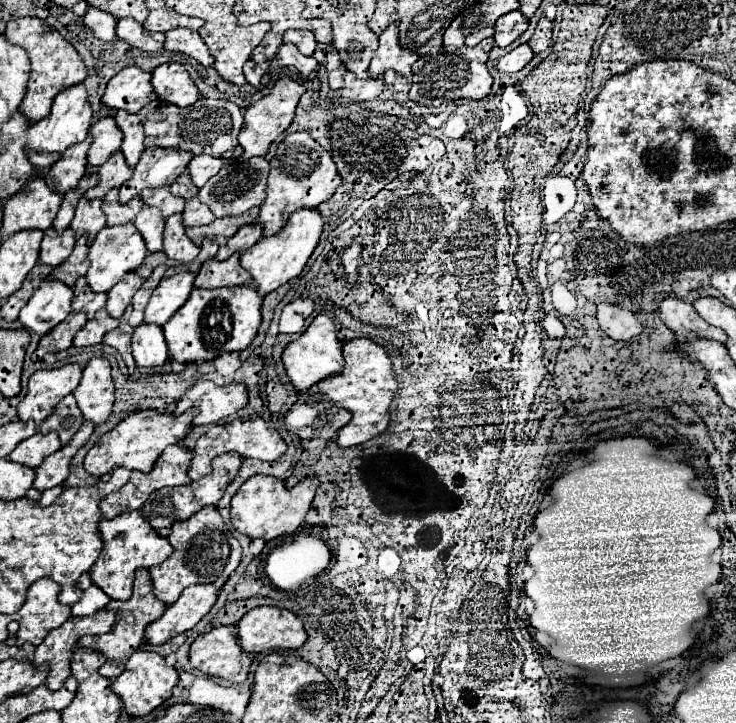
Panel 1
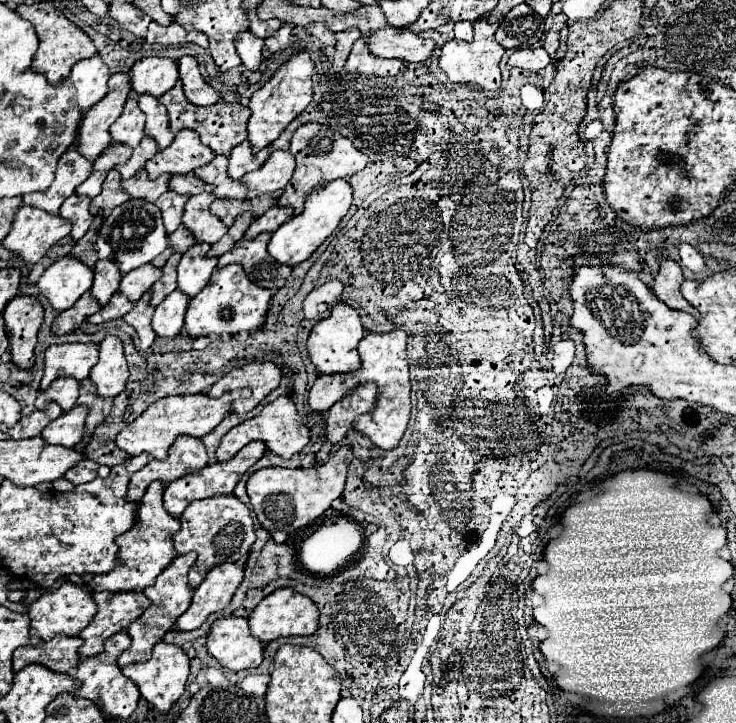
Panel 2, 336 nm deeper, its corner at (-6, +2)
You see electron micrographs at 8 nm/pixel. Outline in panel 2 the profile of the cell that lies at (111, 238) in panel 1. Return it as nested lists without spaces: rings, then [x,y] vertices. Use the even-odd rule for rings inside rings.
[[[127,200],[125,204],[117,206],[111,212],[111,216],[105,218],[97,238],[99,258],[113,260],[119,266],[121,274],[127,274],[129,270],[151,262],[165,248],[167,248],[167,232],[161,220],[161,212],[155,204],[145,200]]]

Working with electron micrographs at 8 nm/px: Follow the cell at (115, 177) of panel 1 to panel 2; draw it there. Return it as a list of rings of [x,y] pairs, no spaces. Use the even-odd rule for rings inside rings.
[[[145,136],[145,138],[141,140],[141,144],[133,150],[131,158],[129,158],[125,164],[119,164],[117,170],[121,172],[123,180],[127,180],[127,178],[135,176],[135,172],[141,170],[141,168],[145,166],[145,162],[151,160],[155,154],[157,154],[157,144],[155,144],[155,140],[151,140],[149,136]]]

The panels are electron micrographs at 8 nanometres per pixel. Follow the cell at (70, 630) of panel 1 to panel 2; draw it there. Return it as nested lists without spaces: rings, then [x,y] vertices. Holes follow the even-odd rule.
[[[107,590],[95,592],[93,600],[99,610],[91,624],[81,630],[81,638],[85,640],[79,648],[81,658],[97,656],[103,652],[103,642],[115,634],[125,630],[133,620],[137,620],[149,606],[151,600],[145,598],[143,592],[117,592],[111,594]]]

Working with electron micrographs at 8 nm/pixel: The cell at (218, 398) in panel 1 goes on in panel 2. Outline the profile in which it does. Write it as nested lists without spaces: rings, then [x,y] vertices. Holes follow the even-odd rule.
[[[251,362],[241,368],[231,370],[219,382],[213,384],[209,396],[219,398],[229,390],[249,390],[249,396],[241,396],[233,402],[233,412],[247,414],[253,410],[269,392],[273,392],[281,382],[281,368],[273,362]]]

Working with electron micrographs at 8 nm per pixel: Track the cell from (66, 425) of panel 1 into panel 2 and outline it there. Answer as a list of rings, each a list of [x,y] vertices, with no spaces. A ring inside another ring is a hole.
[[[63,376],[63,378],[53,380],[47,390],[39,390],[35,406],[37,410],[45,410],[49,402],[57,402],[63,408],[63,412],[67,412],[75,406],[77,396],[79,396],[79,382],[75,378]]]

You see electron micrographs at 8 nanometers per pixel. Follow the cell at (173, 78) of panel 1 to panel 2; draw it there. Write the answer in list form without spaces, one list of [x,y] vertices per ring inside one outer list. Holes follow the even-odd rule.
[[[183,56],[179,58],[177,64],[179,64],[179,74],[181,74],[183,88],[185,88],[185,96],[191,104],[211,106],[221,100],[221,94],[203,80],[197,68],[197,60],[193,56]]]

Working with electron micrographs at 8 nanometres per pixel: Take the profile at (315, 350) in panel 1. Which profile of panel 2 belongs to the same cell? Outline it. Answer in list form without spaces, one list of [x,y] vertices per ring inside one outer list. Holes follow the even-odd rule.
[[[339,302],[333,306],[331,316],[319,320],[313,330],[311,336],[307,340],[307,348],[309,348],[309,356],[311,362],[317,366],[317,370],[321,374],[335,374],[335,372],[355,372],[361,366],[359,354],[357,354],[357,344],[361,338],[365,338],[369,332],[363,328],[359,314],[355,308],[351,308],[345,302]]]

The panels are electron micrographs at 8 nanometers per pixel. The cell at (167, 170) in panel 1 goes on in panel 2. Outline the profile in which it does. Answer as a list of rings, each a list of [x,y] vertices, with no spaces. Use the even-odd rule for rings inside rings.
[[[179,130],[173,144],[165,150],[159,150],[147,164],[145,170],[151,178],[161,174],[189,174],[199,166],[209,164],[215,158],[215,152],[207,148],[195,130]]]

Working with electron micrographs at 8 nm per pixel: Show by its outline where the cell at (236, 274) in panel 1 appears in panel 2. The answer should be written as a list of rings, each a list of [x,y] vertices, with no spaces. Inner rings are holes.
[[[263,232],[253,240],[241,238],[233,250],[223,254],[219,258],[217,268],[223,268],[227,264],[243,264],[247,276],[261,288],[279,290],[285,284],[285,278],[291,274],[291,266],[279,264],[271,254],[267,252],[269,234]]]

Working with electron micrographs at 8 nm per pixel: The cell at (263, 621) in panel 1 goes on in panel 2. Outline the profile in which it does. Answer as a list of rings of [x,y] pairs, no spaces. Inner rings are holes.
[[[277,588],[273,594],[265,596],[259,606],[249,616],[251,634],[263,642],[271,642],[281,636],[309,636],[317,630],[319,624],[319,610],[315,602],[293,588]]]

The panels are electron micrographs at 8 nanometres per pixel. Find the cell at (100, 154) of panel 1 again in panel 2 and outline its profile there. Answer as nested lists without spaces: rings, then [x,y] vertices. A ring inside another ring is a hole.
[[[129,98],[123,114],[111,126],[111,138],[119,144],[127,144],[131,148],[137,148],[137,144],[145,136],[143,128],[145,128],[145,114],[139,110],[137,100]]]

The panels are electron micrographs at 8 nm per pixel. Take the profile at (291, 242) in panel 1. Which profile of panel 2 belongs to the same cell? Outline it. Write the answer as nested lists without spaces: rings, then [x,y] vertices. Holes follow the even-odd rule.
[[[333,180],[329,184],[319,186],[315,192],[307,196],[305,208],[299,216],[293,216],[287,220],[281,228],[277,228],[271,234],[269,240],[269,254],[279,262],[287,266],[297,266],[303,260],[307,260],[325,240],[331,236],[331,232],[339,226],[341,218],[349,212],[353,200],[353,186],[347,180]]]

